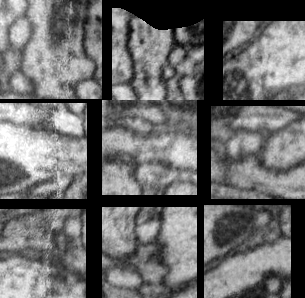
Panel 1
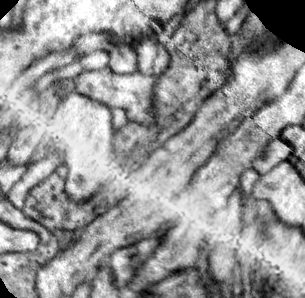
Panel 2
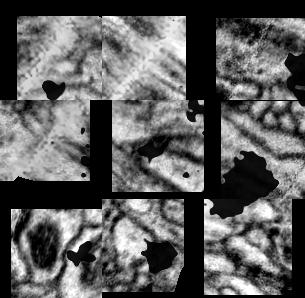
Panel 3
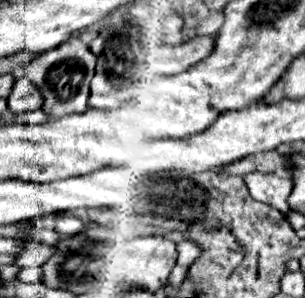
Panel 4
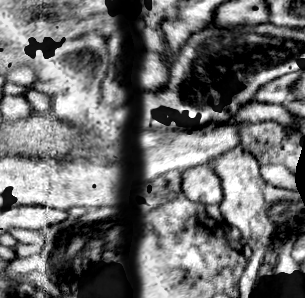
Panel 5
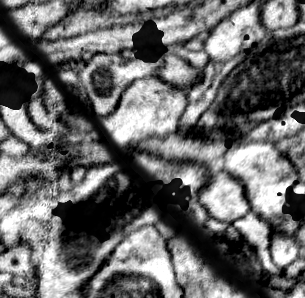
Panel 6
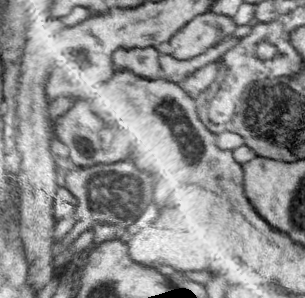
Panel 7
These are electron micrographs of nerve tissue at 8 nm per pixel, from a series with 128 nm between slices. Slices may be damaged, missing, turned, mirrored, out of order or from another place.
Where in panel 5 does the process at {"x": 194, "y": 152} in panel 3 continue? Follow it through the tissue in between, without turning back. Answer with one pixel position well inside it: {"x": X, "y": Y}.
{"x": 276, "y": 91}

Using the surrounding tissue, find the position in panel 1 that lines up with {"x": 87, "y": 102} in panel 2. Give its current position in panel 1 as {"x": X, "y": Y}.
{"x": 153, "y": 273}

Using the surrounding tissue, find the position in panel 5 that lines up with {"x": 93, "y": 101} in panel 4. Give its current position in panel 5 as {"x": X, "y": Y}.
{"x": 106, "y": 90}

